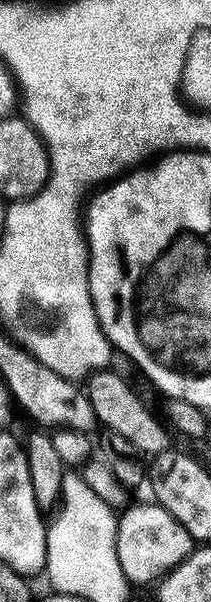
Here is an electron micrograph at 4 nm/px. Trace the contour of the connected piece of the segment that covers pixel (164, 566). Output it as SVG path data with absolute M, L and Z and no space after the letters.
M156 502L137 503L124 508L117 520L117 560L130 584L160 580L162 575L173 571L192 555L195 541L167 509Z

